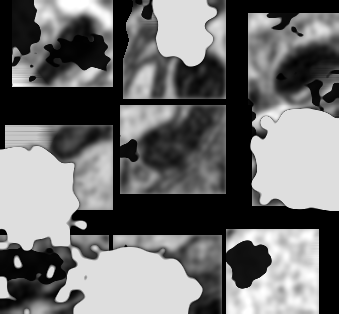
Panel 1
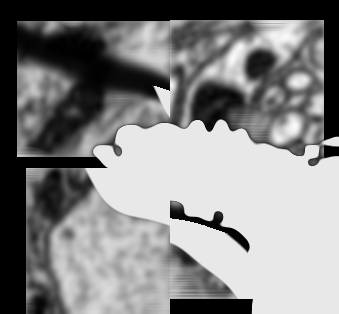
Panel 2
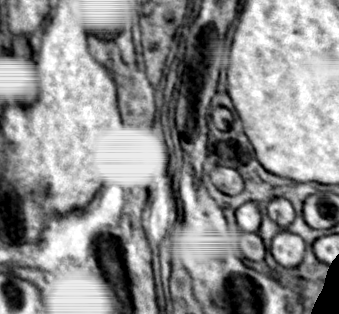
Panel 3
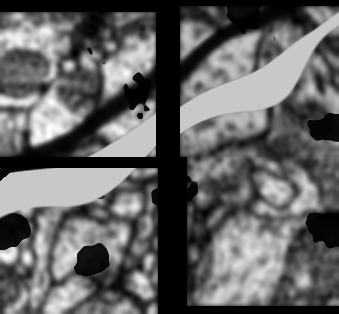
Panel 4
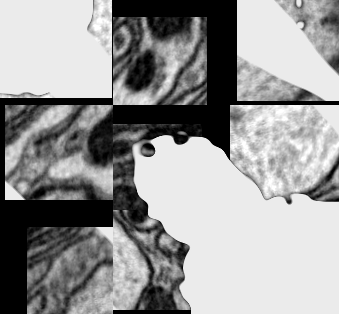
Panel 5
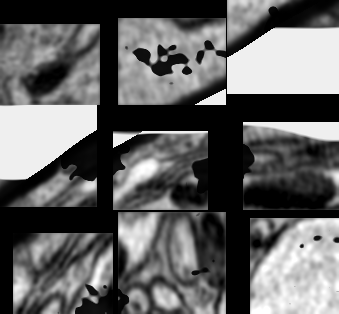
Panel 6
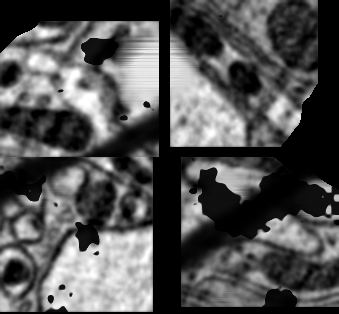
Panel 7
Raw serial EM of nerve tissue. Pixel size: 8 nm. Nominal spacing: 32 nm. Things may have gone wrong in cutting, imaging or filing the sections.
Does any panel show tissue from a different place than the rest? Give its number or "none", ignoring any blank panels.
4

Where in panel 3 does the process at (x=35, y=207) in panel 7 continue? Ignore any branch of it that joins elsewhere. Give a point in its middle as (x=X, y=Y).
(x=249, y=216)

